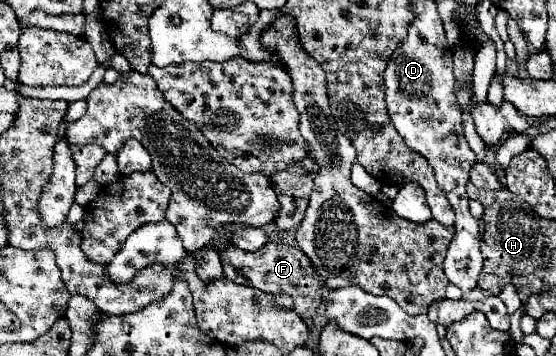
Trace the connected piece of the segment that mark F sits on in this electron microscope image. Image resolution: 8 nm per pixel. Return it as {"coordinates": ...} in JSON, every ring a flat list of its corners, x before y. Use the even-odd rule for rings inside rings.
{"coordinates":[[274,241,254,253,248,253,248,251,242,251,236,247,228,247,220,255,220,261,222,261,226,277,232,279,234,283,250,285,250,287,256,287,256,289,262,289,268,293,276,293,276,295,290,295,294,301,294,311,302,319,314,317,320,303,322,303,324,283,320,281,320,277,312,269,312,263,308,261,308,257,298,247,274,243]]}

